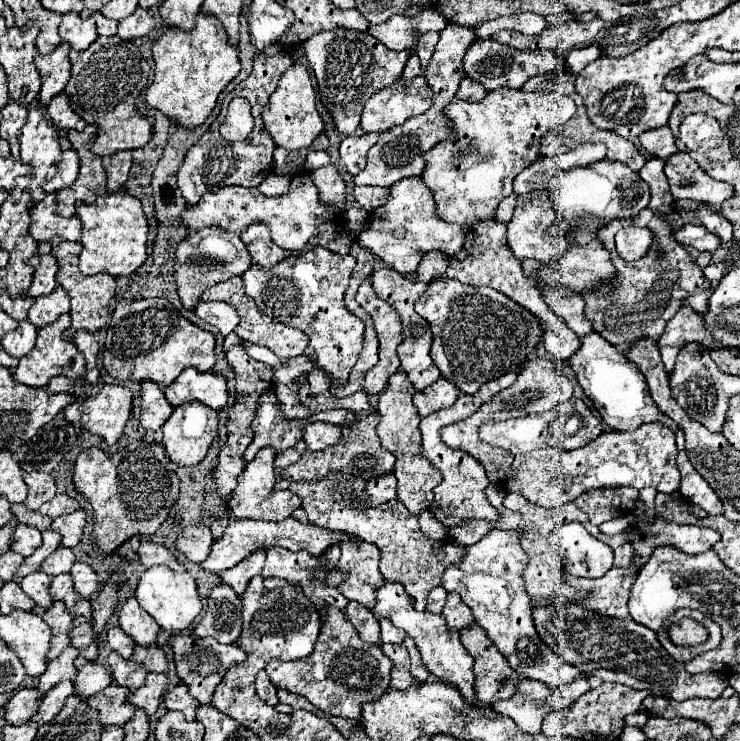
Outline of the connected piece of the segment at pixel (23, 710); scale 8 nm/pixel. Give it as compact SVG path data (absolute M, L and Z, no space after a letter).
M17 689L15 695L5 705L5 721L11 725L23 725L27 723L39 709L43 695L37 693L37 689Z

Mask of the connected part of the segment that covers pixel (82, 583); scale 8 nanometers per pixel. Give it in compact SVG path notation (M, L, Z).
M75 563L71 569L71 579L73 579L73 587L81 597L91 597L93 593L97 593L101 589L95 571L87 565L87 563Z

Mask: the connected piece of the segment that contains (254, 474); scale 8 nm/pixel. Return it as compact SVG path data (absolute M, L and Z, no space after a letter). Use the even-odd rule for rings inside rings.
M263 447L255 459L247 465L245 473L237 479L237 489L233 491L231 499L229 499L229 513L231 517L237 519L271 519L271 521L279 521L279 519L287 519L295 509L301 507L301 499L291 493L289 489L285 491L273 491L273 485L277 481L275 477L275 451L271 447Z

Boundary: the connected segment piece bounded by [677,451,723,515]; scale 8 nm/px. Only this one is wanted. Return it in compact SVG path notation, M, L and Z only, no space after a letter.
M683 451L677 457L677 465L679 465L679 471L681 471L681 489L679 489L679 493L685 499L699 505L709 515L721 515L723 505L721 505L719 497L713 493L713 489L707 485L707 481L693 469L693 465L689 463L689 459Z

